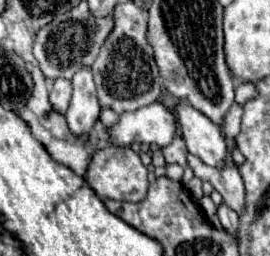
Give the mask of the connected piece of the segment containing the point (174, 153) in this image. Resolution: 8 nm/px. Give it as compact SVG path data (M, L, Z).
M176 135L172 143L164 149L164 157L166 157L166 163L178 163L186 167L186 143L182 143L180 135Z

